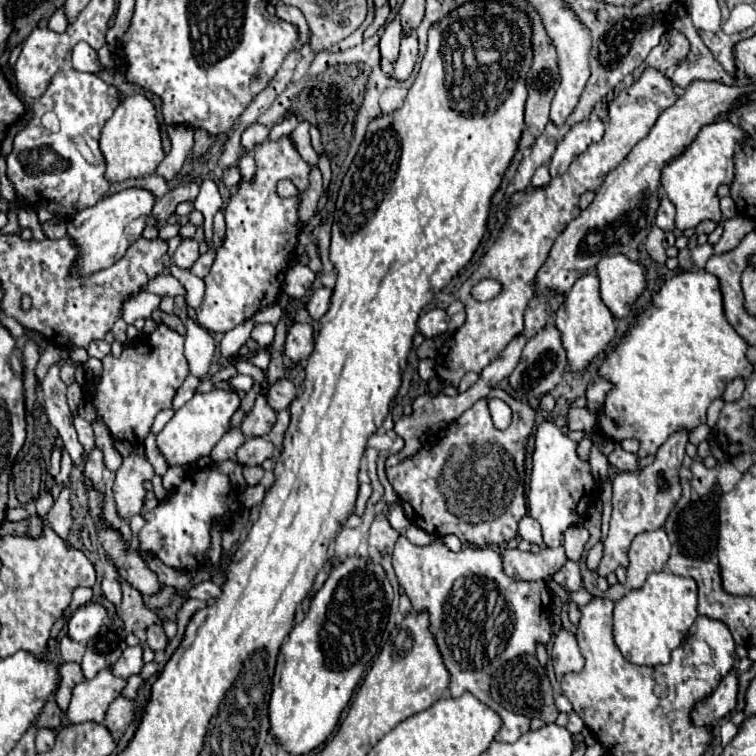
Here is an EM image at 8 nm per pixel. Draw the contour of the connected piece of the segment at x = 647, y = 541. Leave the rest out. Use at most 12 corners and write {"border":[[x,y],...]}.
{"border":[[664,530],[638,534],[628,552],[626,588],[664,570],[670,540]]}

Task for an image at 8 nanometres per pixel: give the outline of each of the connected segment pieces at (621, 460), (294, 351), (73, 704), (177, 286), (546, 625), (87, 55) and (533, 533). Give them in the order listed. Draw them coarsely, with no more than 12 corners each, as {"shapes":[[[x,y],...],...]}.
{"shapes":[[[620,442],[608,462],[622,472],[638,470],[638,456],[622,450]],[[296,322],[286,336],[284,358],[306,364],[314,328]],[[110,668],[76,684],[70,724],[104,722],[126,680]],[[174,276],[150,280],[146,292],[158,296],[186,296]],[[400,536],[394,570],[450,672],[516,742],[530,718],[492,674],[552,638],[544,582],[510,580],[492,548]],[[80,42],[72,50],[72,66],[98,74],[102,64],[94,48]],[[524,516],[518,534],[530,544],[544,548],[540,524]]]}

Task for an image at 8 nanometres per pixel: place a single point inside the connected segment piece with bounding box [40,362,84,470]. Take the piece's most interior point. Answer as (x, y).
(55, 403)

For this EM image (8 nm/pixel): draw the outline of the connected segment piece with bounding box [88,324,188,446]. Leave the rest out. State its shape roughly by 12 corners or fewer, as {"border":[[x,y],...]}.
{"border":[[160,324],[102,360],[88,396],[116,440],[142,444],[188,376]]}

